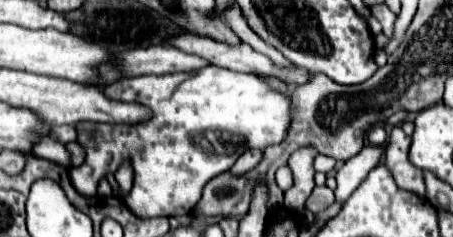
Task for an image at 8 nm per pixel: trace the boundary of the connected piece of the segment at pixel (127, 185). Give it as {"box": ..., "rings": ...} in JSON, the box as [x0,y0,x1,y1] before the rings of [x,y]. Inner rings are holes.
{"box":[115,160,133,192],"rings":[[[125,160],[119,166],[119,170],[115,172],[115,180],[117,180],[117,184],[121,186],[123,192],[129,192],[131,190],[131,186],[133,186],[133,166],[131,166],[129,160]]]}

